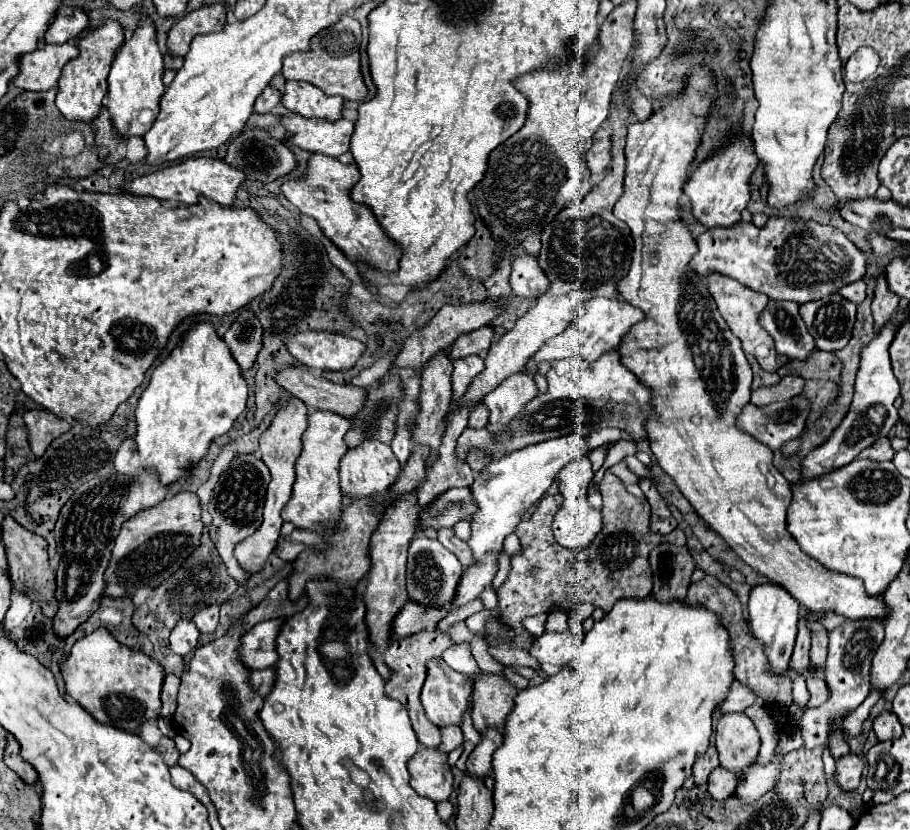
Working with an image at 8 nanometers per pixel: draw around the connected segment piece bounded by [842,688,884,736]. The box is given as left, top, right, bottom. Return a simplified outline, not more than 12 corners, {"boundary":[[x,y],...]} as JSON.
{"boundary":[[874,688],[870,696],[842,722],[850,736],[862,732],[870,708],[884,694],[882,688]]}

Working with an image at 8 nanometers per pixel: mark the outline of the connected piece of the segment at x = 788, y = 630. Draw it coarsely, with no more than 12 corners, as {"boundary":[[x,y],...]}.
{"boundary":[[782,586],[752,588],[748,628],[784,676],[800,604]]}

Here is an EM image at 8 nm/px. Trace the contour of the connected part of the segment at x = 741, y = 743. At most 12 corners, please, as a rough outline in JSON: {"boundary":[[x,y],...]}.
{"boundary":[[746,714],[716,724],[720,766],[736,774],[754,764],[760,736]]}

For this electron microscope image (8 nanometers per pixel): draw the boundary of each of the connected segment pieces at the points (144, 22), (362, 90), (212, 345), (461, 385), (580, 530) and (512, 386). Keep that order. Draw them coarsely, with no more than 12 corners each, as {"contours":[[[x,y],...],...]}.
{"contours":[[[154,22],[114,52],[108,112],[122,136],[150,130],[164,92]],[[350,16],[282,62],[286,80],[364,100],[360,24]],[[210,322],[154,368],[113,460],[186,482],[248,386]],[[480,356],[454,360],[452,400],[460,400],[484,368]],[[588,458],[558,474],[564,496],[552,534],[564,548],[588,548],[602,512],[588,502]],[[526,372],[496,386],[484,404],[498,434],[538,394]]]}

